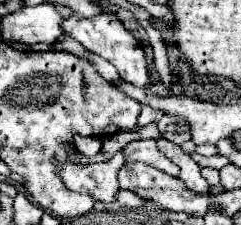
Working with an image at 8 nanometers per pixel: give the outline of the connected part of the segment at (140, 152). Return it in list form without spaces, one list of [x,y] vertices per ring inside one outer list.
[[[153,139],[149,141],[133,141],[129,145],[125,145],[123,149],[123,155],[125,155],[125,163],[147,163],[147,165],[153,165],[155,169],[167,173],[167,175],[177,175],[177,165],[173,165],[155,145]]]

